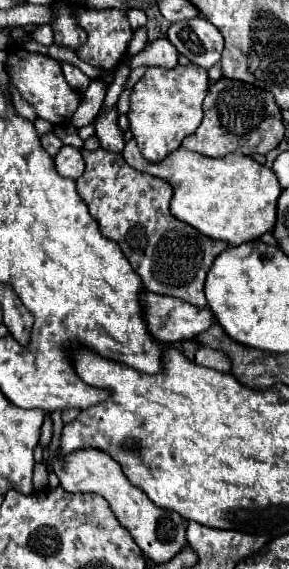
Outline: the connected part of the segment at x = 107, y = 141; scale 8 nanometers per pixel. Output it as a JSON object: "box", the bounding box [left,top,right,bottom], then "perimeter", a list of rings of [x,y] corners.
{"box":[95,109,125,153],"perimeter":[[[117,109],[101,111],[97,123],[95,123],[95,135],[99,137],[99,143],[107,151],[121,153],[125,143],[123,143],[123,133],[117,127]]]}

